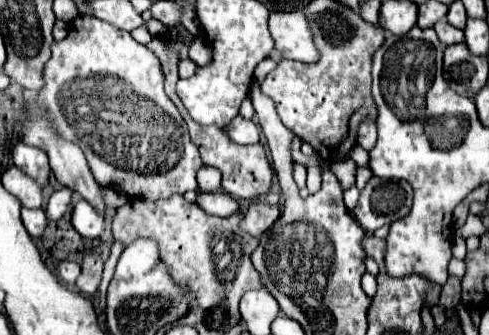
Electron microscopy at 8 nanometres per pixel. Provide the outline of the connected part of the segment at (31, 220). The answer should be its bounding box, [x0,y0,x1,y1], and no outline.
[21,209,47,237]

